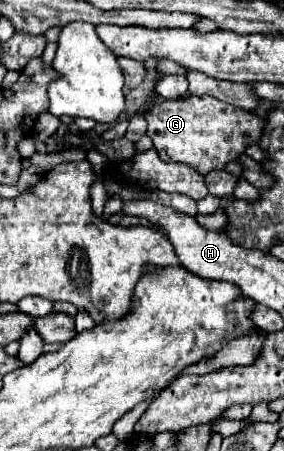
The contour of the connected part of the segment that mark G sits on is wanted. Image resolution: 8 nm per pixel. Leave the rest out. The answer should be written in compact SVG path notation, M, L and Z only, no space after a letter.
M195 97L187 101L163 101L145 113L147 135L153 139L153 147L167 163L187 163L201 175L223 169L245 151L247 145L257 143L263 129L263 119L245 109L227 105L213 97Z

